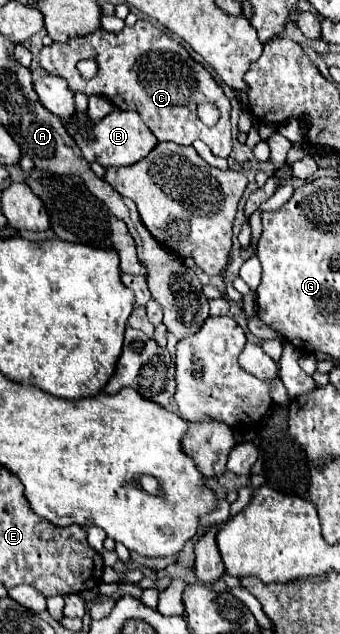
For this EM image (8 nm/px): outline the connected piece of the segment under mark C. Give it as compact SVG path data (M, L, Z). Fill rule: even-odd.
M137 20L135 26L123 28L119 34L99 30L87 36L79 36L67 42L53 42L39 52L39 66L49 74L57 74L67 80L73 92L85 92L87 96L99 94L109 98L119 110L135 110L143 122L161 142L177 142L191 146L195 140L203 140L215 156L227 158L233 146L229 124L229 100L213 76L191 58L183 44L163 34L147 20ZM81 58L93 58L99 62L99 74L93 80L81 80L75 64ZM201 102L213 102L219 110L219 122L205 126L197 116Z

